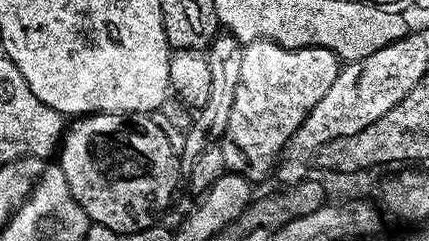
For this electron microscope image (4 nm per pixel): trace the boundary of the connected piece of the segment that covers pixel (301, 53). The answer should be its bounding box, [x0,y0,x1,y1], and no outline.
[218,38,334,190]

